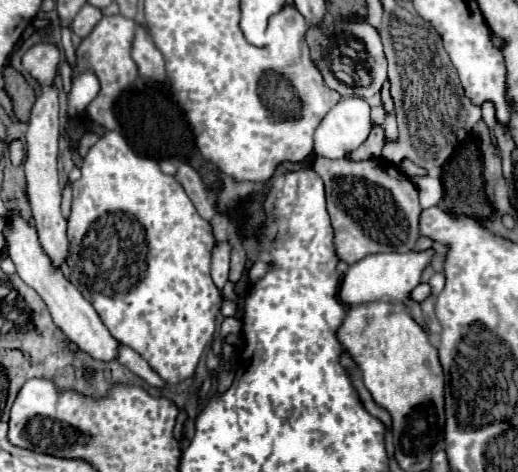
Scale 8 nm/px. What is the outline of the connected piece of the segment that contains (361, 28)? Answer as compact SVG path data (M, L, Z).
M347 17L347 19L323 19L323 25L309 25L305 33L309 45L311 61L321 71L327 87L341 93L341 97L371 97L381 91L387 79L387 59L383 53L381 37L367 17Z

